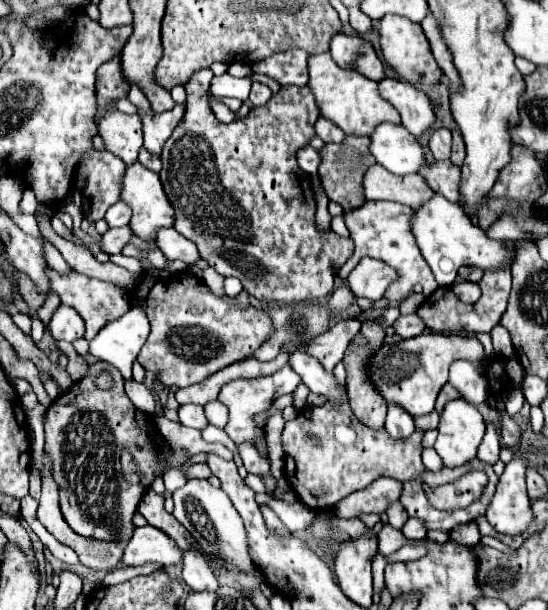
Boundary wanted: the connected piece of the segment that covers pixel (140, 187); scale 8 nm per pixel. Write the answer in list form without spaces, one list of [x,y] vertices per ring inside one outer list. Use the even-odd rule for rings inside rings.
[[[134,162],[126,168],[120,200],[126,202],[132,210],[132,218],[130,218],[132,232],[144,240],[154,240],[154,234],[160,226],[172,226],[174,224],[174,210],[172,210],[172,206],[170,206],[170,202],[162,190],[158,174],[144,168],[140,162]]]

